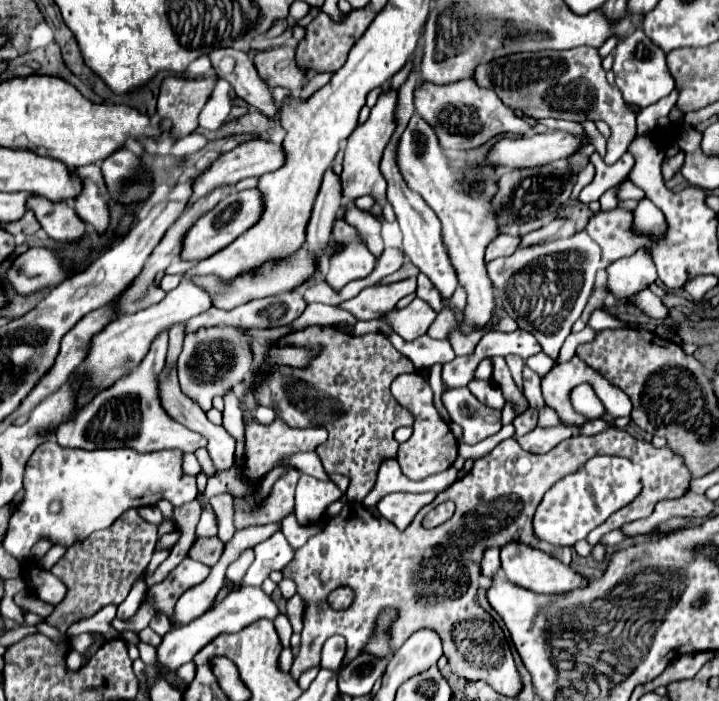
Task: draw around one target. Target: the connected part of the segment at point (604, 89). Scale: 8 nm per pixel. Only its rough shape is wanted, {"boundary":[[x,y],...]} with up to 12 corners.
{"boundary":[[596,48],[516,52],[474,80],[534,120],[604,120],[614,164],[636,114]]}

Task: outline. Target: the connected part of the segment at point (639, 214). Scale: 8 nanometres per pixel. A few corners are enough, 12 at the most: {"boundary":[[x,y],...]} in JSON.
{"boundary":[[648,198],[634,210],[634,228],[662,236],[662,210]]}

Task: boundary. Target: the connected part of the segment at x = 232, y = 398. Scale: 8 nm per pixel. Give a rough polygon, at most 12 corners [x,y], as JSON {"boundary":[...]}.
{"boundary":[[236,392],[224,396],[224,428],[236,438],[236,462],[244,464],[244,424]]}

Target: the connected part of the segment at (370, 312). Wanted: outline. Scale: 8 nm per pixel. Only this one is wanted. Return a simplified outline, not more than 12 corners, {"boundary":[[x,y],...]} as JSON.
{"boundary":[[416,278],[364,288],[340,308],[358,320],[382,318],[416,290]]}

